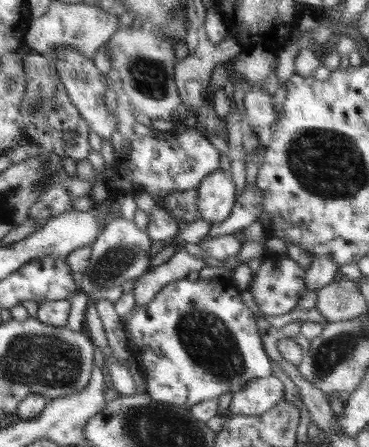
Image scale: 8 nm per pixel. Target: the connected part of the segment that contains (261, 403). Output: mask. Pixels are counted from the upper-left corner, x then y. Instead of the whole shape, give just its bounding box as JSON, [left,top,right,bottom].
[225,375,284,415]

